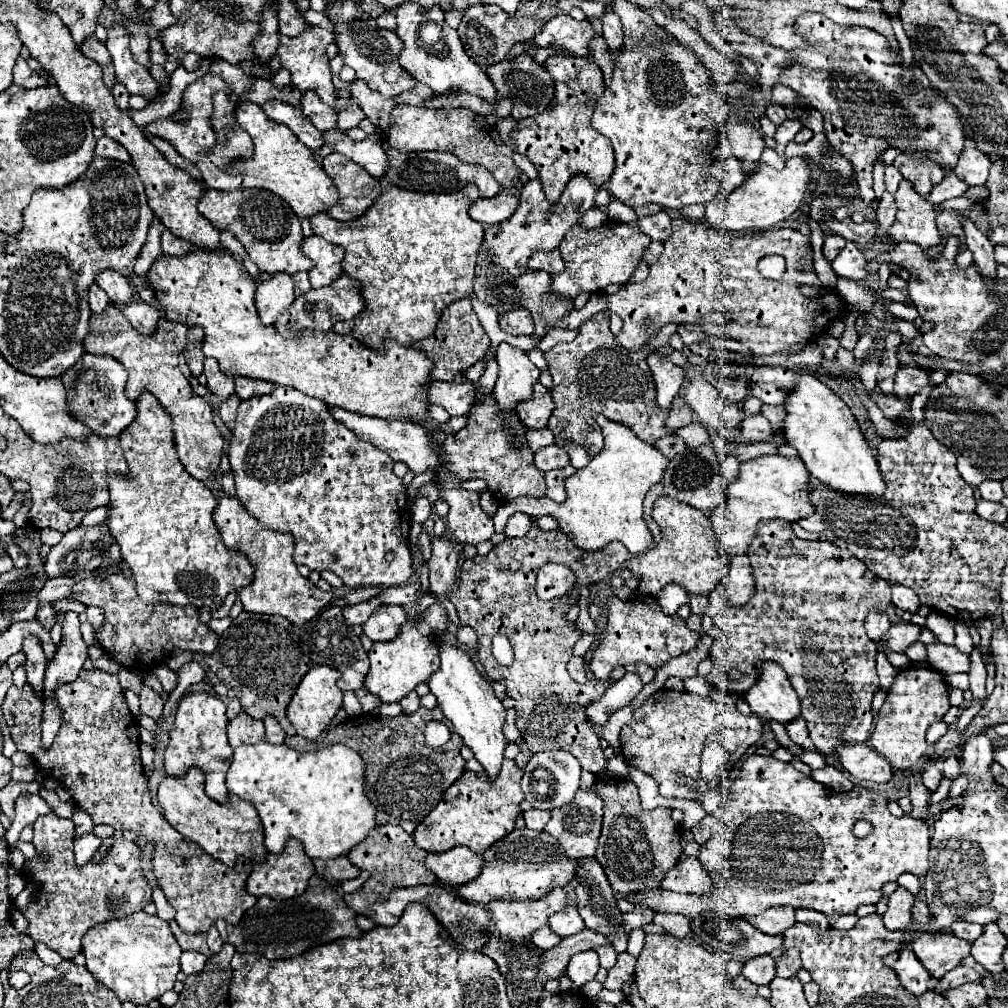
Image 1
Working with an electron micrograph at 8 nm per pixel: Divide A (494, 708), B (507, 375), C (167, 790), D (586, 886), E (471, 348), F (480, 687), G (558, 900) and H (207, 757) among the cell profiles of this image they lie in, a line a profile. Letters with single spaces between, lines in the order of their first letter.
A F
B
C
D
E
G
H

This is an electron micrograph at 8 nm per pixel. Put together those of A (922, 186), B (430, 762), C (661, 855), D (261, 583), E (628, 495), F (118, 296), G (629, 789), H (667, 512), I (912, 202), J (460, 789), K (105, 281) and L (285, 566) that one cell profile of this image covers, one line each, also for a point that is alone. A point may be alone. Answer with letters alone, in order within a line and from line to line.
A
B
C G
D L
E
F K
H
I
J

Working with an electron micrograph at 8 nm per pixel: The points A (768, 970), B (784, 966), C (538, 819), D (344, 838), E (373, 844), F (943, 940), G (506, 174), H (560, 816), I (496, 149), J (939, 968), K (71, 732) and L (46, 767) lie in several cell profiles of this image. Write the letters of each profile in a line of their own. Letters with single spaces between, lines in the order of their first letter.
A
B
C
D
E
F J
G I
H
K L

